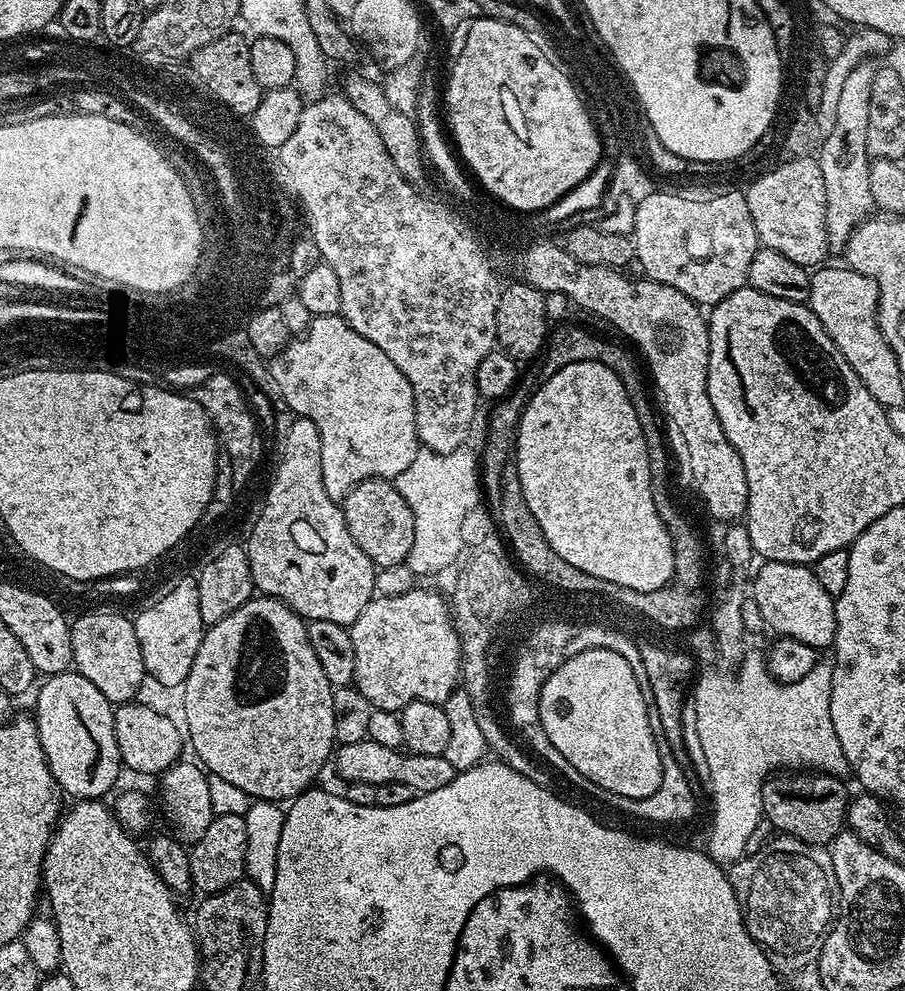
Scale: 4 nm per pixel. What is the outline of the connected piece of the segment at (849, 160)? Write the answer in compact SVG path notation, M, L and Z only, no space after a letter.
M871 59L863 60L846 78L838 101L834 130L830 130L818 151L818 163L822 170L822 183L826 186L826 234L833 253L843 253L850 234L873 215L874 205L870 192L870 102L874 90L874 78L878 71Z

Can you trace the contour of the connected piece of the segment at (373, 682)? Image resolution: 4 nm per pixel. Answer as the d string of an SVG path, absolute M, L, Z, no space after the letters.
M412 588L398 598L376 596L351 624L352 641L356 651L354 686L371 702L373 709L381 708L399 714L410 702L421 700L443 706L446 698L457 691L462 680L460 670L460 639L453 624L452 613L441 593Z

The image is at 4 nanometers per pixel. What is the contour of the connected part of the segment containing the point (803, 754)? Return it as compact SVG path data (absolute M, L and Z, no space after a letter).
M749 651L747 655L739 661L736 673L732 672L704 672L699 673L698 679L694 684L694 691L690 696L690 704L696 707L696 740L700 743L700 752L704 755L703 767L706 769L706 780L712 783L712 829L708 832L708 845L706 851L709 858L716 861L721 866L731 866L737 860L743 860L746 855L744 849L744 776L749 776L757 782L763 781L769 774L779 773L781 770L815 770L820 774L830 776L839 776L841 778L849 775L850 769L846 762L846 754L842 754L842 745L838 742L838 734L834 734L834 722L830 722L830 694L832 693L832 670L831 667L824 662L817 662L814 670L810 670L810 674L806 674L806 678L802 678L793 684L783 684L782 681L772 677L772 671L768 669L767 659L763 655L760 656L756 652Z

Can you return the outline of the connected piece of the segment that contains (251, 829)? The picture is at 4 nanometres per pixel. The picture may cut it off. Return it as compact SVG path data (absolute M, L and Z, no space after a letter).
M209 775L208 780L210 801L216 816L226 814L244 816L246 813L244 820L248 841L246 842L244 871L247 879L253 880L265 894L271 893L274 878L278 874L278 842L282 838L285 809L271 800L258 800L250 803L250 797L242 790L238 790L238 786L226 782L226 778Z

